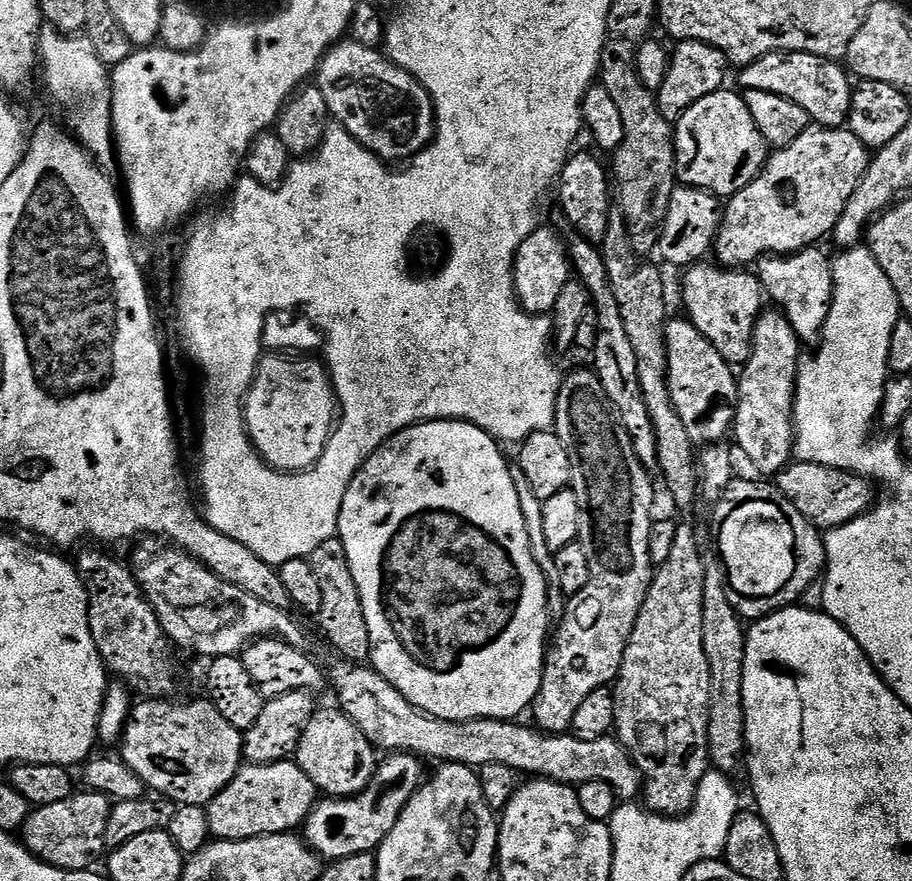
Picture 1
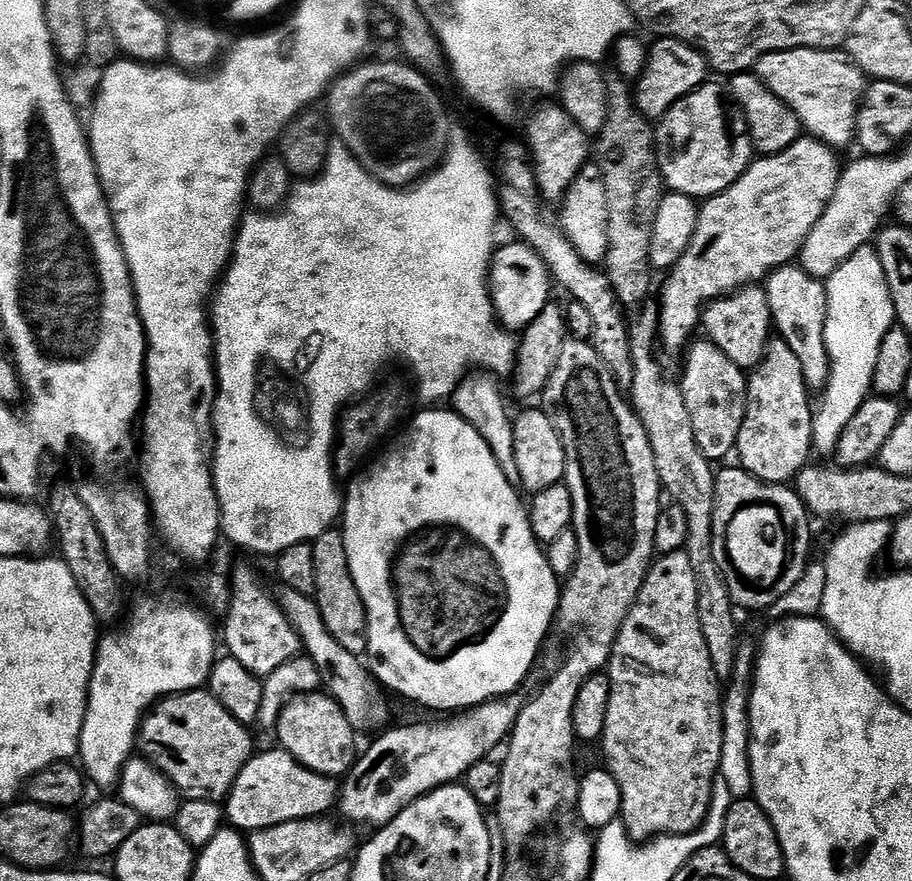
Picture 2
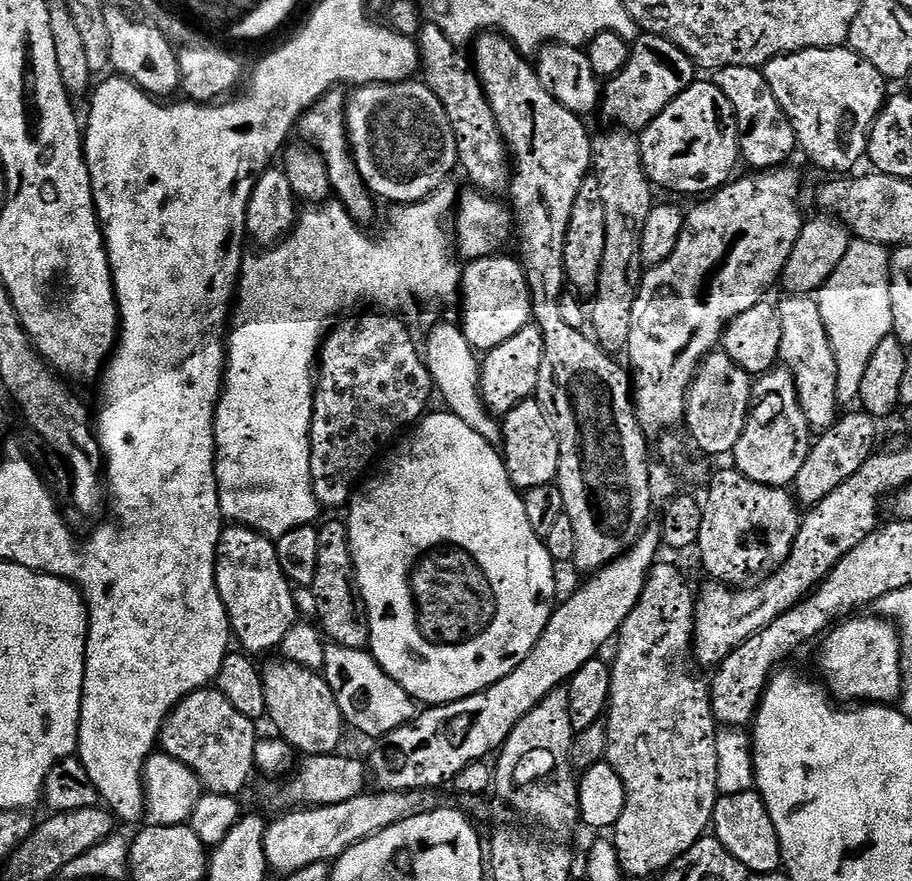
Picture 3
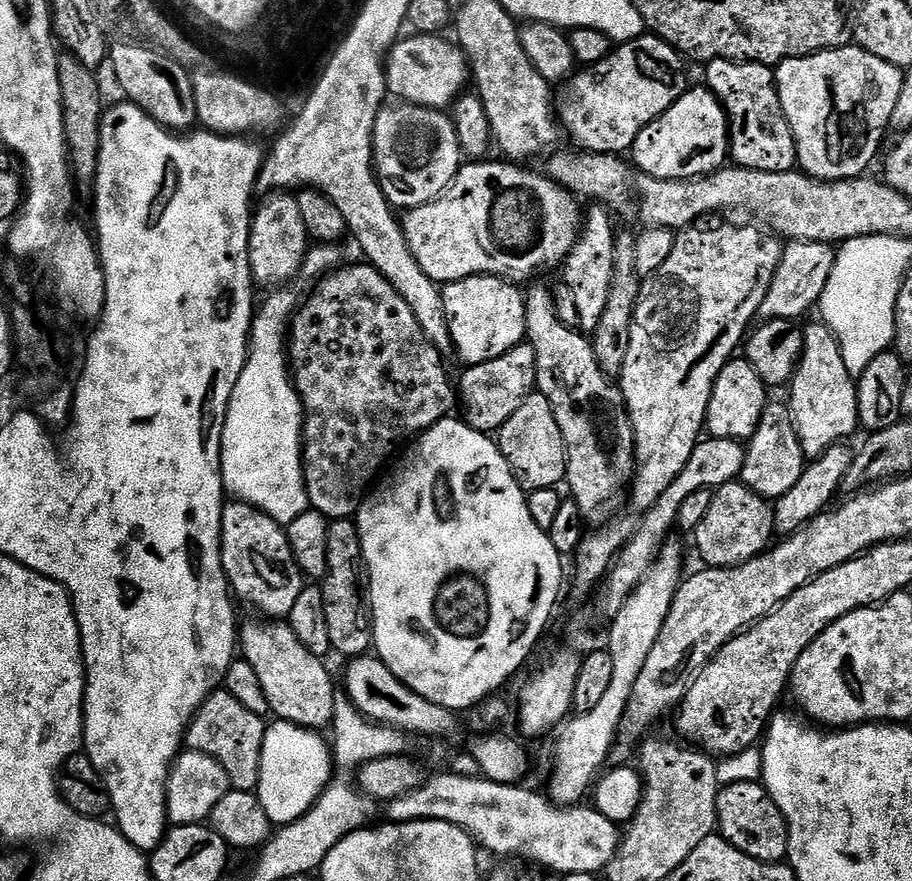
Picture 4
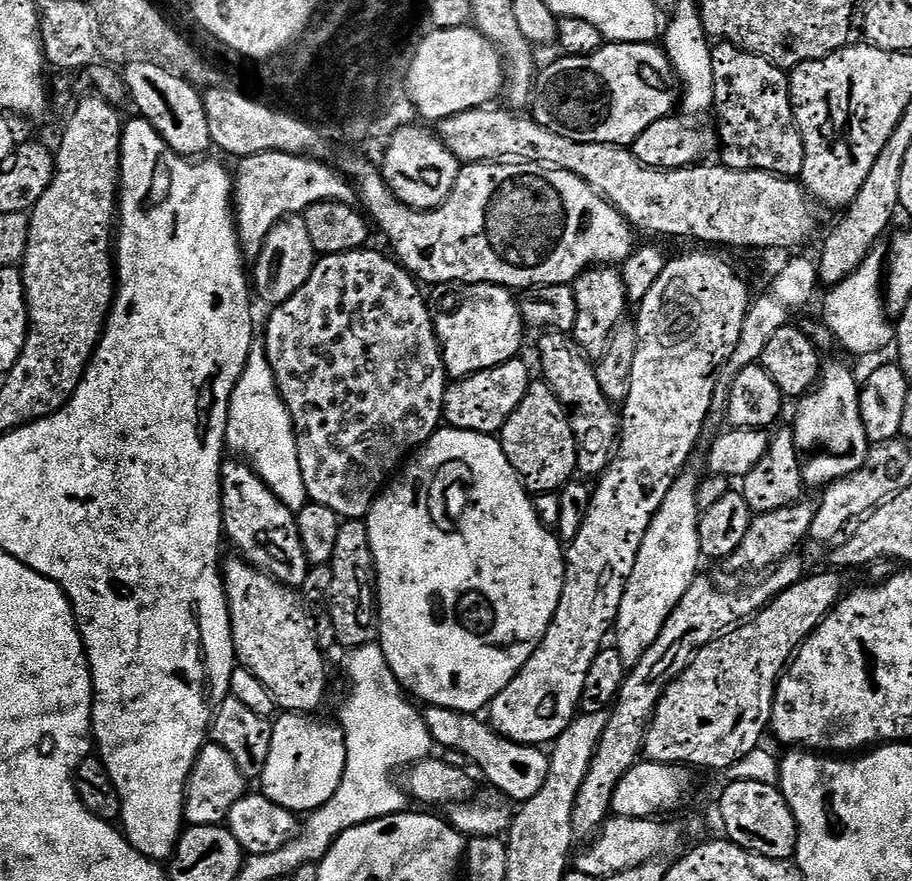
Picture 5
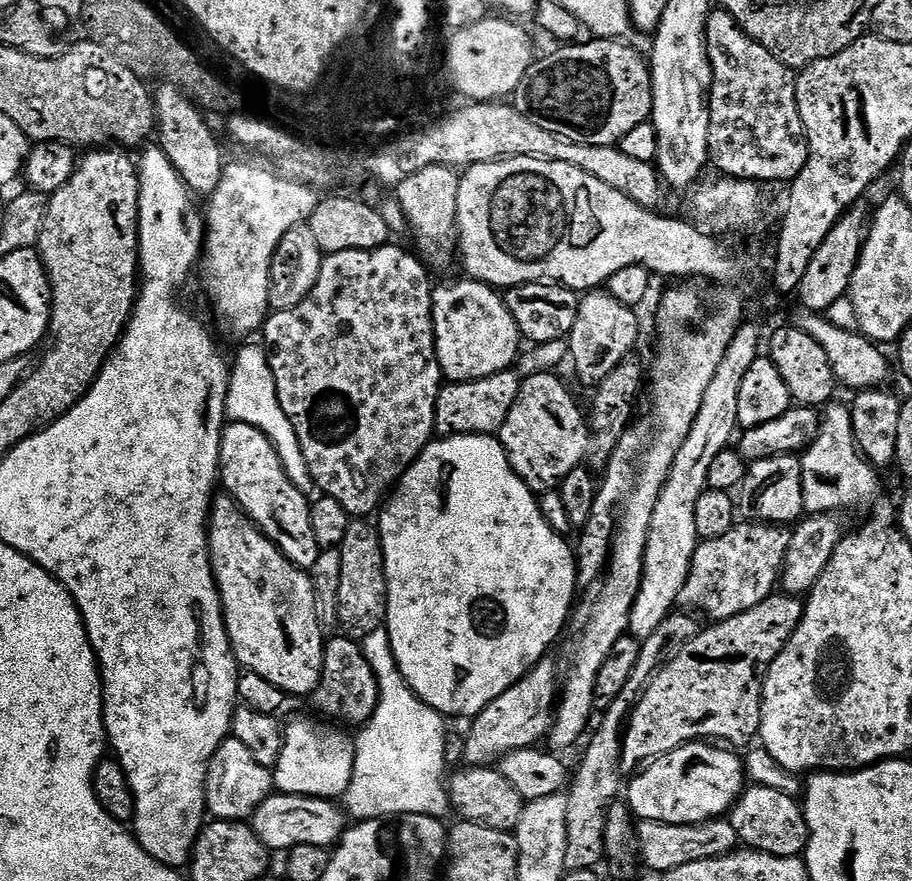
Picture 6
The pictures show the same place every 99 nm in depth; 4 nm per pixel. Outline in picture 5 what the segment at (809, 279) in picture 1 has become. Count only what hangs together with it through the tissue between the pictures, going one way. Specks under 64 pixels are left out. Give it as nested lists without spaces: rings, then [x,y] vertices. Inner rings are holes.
[[[825,363],[820,369],[820,378],[815,388],[806,396],[799,397],[796,408],[796,424],[794,435],[796,449],[800,455],[800,473],[809,489],[823,490],[836,480],[854,474],[866,462],[866,454],[870,447],[866,426],[862,426],[862,410],[860,409],[861,381],[844,364]]]

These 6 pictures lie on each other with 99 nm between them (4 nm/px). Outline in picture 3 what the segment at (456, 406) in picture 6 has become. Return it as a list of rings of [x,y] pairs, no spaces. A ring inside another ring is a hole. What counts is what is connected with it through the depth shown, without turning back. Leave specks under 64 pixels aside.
[[[529,322],[525,328],[518,330],[514,338],[506,338],[502,346],[491,348],[480,365],[480,393],[483,394],[485,408],[502,418],[523,400],[533,399],[543,361],[544,334],[534,322]]]

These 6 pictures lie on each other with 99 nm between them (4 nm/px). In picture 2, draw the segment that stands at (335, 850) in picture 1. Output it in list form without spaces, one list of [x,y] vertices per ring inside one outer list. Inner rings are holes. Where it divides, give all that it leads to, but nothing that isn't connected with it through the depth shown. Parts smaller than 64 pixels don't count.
[[[519,695],[501,696],[499,700],[487,700],[476,708],[469,708],[453,715],[445,724],[414,724],[406,728],[392,728],[381,731],[368,748],[368,760],[372,765],[364,772],[361,780],[356,780],[348,789],[343,789],[338,800],[338,812],[356,824],[389,824],[402,810],[406,810],[415,800],[420,800],[428,793],[442,788],[446,784],[459,781],[479,760],[489,755],[491,748],[496,748],[511,737],[512,728],[520,717],[522,700]]]

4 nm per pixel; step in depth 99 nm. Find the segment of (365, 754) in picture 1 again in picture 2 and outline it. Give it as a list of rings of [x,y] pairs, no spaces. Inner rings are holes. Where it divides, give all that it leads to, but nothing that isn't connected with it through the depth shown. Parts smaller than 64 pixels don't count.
[[[323,691],[295,696],[282,710],[279,732],[279,747],[289,752],[302,766],[323,776],[341,778],[340,776],[346,775],[356,764],[358,733],[346,718],[340,703]]]

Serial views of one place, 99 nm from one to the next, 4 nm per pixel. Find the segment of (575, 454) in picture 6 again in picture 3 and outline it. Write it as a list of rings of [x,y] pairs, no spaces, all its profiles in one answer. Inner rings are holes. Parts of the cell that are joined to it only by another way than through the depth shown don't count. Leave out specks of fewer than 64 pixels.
[[[523,400],[514,410],[502,417],[504,442],[502,455],[508,476],[517,490],[527,490],[534,486],[553,483],[560,469],[560,439],[556,437],[555,423],[550,419],[539,400]]]

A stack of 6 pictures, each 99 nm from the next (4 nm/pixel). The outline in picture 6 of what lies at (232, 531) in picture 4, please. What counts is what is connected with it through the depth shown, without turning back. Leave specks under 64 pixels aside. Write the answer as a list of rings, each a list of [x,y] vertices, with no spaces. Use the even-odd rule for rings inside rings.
[[[228,422],[224,425],[224,433],[220,435],[220,471],[219,483],[223,491],[236,501],[236,505],[254,521],[260,533],[291,562],[294,566],[310,570],[314,562],[318,562],[321,547],[314,538],[314,526],[310,526],[310,510],[312,509],[309,497],[304,497],[304,492],[297,481],[291,480],[286,474],[282,458],[278,458],[276,447],[270,442],[267,432],[255,428],[253,424],[244,422]]]

